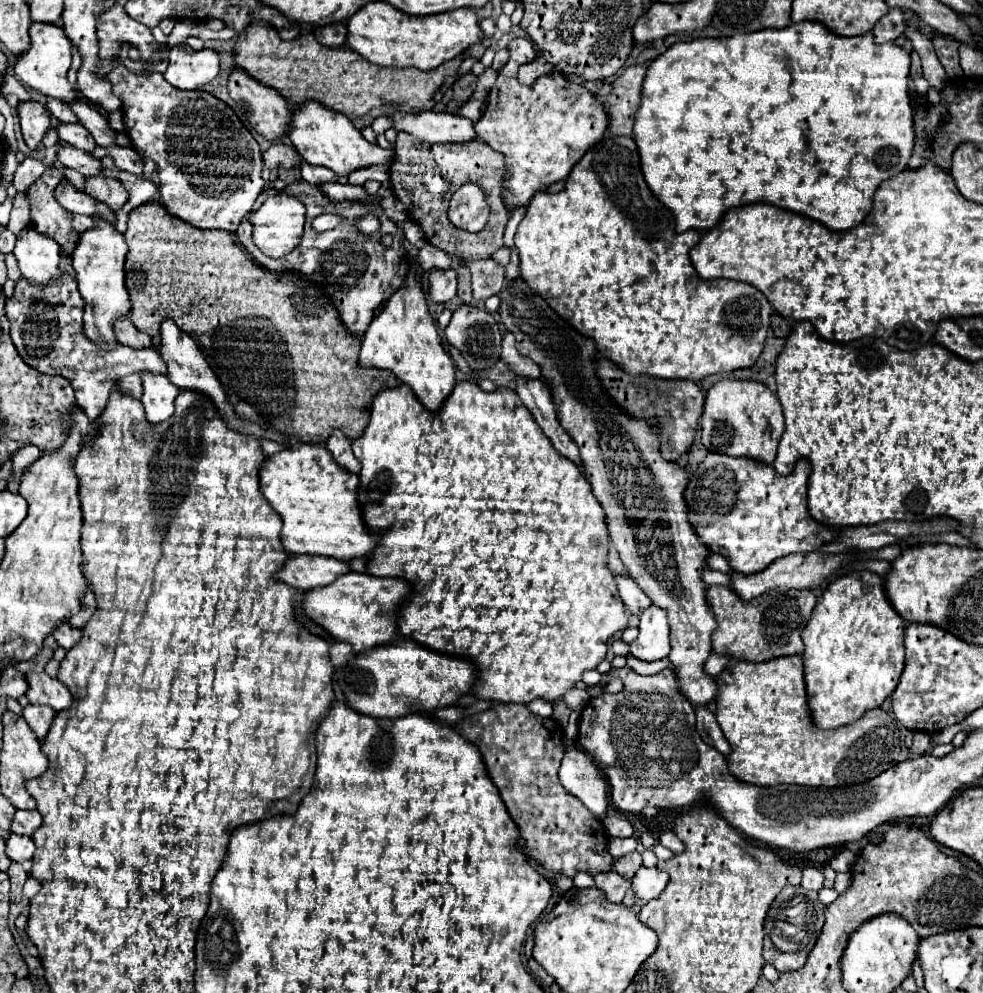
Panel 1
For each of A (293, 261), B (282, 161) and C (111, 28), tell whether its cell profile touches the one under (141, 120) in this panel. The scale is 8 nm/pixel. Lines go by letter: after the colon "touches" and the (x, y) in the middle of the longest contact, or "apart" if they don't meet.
A: touches (239, 224)
B: touches (262, 160)
C: touches (110, 71)

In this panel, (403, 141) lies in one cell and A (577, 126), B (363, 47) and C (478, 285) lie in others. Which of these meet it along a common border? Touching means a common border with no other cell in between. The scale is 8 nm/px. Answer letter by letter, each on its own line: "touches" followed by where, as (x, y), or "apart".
A: touches (505, 170)
B: apart
C: touches (470, 283)

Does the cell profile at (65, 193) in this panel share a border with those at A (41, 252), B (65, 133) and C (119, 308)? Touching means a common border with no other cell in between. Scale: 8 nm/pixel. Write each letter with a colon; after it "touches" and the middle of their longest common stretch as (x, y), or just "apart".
A: apart
B: apart
C: touches (105, 219)

